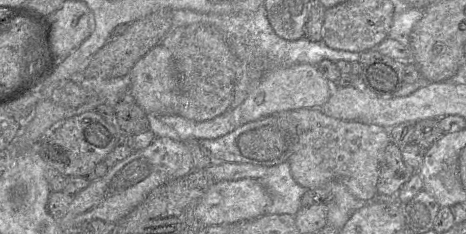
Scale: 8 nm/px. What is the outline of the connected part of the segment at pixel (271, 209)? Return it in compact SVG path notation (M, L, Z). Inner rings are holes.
M288 161L268 167L267 175L259 181L271 199L265 214L288 214L294 217L302 208L301 199L307 189L293 179Z

